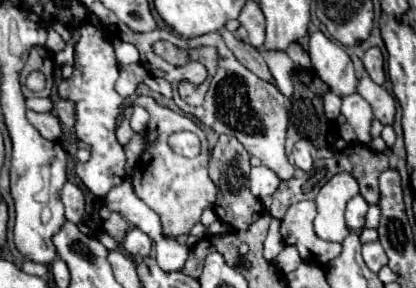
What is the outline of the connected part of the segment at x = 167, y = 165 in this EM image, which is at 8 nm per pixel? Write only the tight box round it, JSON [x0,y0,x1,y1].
[132,95,216,237]

